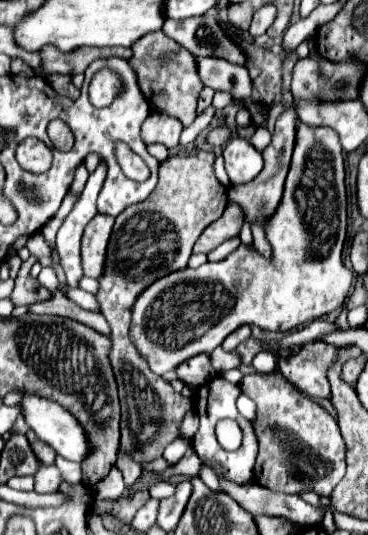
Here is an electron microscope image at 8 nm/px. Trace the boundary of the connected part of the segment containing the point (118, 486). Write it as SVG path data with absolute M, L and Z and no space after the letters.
M113 464L111 470L109 470L109 474L107 474L107 480L103 480L103 482L101 482L101 488L95 490L95 496L115 500L115 498L121 498L123 492L125 492L123 474L121 474L121 470L117 468L117 464Z

